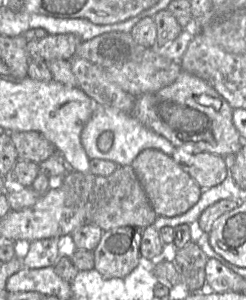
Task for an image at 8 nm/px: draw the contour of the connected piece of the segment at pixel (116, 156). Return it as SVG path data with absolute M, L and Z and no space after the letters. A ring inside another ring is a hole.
M97 104L95 105L92 116L81 133L81 142L90 160L109 160L118 165L131 165L136 156L144 149L158 149L170 156L175 149L175 146L169 140L145 127L136 118L131 116L131 114ZM107 131L113 134L113 145L108 152L101 152L97 144L98 138L102 133Z

